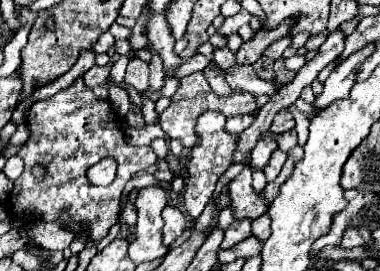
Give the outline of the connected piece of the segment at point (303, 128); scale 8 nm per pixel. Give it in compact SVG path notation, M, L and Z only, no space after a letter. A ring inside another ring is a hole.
M294 105L289 107L289 112L294 115L296 122L294 129L297 132L298 144L303 147L308 139L310 119L306 118L302 112L299 112Z

